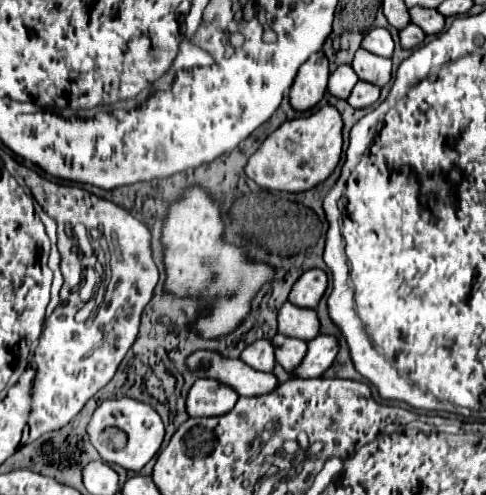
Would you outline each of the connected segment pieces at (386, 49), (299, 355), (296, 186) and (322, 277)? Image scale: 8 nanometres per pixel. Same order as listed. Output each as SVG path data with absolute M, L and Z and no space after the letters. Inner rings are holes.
M373 29L365 35L363 43L361 43L363 49L371 51L371 53L377 53L381 57L391 57L393 55L393 47L395 47L395 41L391 37L391 33L387 29Z
M277 333L277 335L273 337L273 345L275 345L277 363L279 363L289 375L293 375L293 369L297 369L297 365L301 365L303 357L305 357L307 343L301 341L301 339L293 339L293 337L285 337L285 335Z
M333 105L281 123L249 159L245 173L263 189L299 193L323 183L339 165L343 151L343 121Z
M321 269L305 271L289 293L289 301L297 307L315 309L327 289L327 275Z

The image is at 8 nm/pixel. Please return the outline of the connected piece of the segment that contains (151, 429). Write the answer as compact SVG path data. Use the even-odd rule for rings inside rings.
M129 397L103 401L93 413L87 431L93 447L99 451L103 461L121 465L127 471L141 471L143 465L149 463L153 455L159 451L165 437L165 427L157 411L151 405Z

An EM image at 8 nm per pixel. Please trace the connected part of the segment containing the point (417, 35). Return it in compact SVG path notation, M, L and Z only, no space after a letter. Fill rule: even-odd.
M415 23L407 25L403 31L401 31L401 47L403 49L413 49L417 47L419 43L423 43L425 39L425 33L421 31L421 27L417 27Z

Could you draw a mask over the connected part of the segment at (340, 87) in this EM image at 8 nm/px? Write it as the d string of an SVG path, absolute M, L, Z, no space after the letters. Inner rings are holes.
M339 65L331 77L329 77L329 93L335 95L335 97L341 97L341 99L347 99L353 85L357 83L357 75L353 73L353 67L351 65Z

